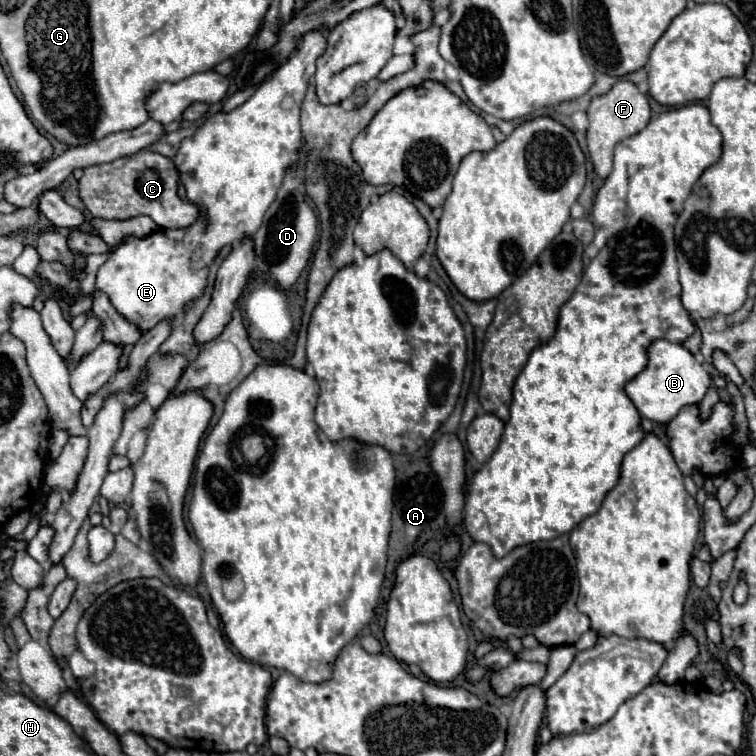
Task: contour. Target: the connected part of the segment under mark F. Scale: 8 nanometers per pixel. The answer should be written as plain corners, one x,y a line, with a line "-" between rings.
620,80
618,84
612,86
612,90
604,96
598,96
592,100
588,108
588,152
590,152
590,162
600,178
606,178
612,168
612,156
614,156
614,146
622,142
626,136
634,136
634,132
640,132
646,128
650,120
650,106
648,98
640,94
636,84
628,80

